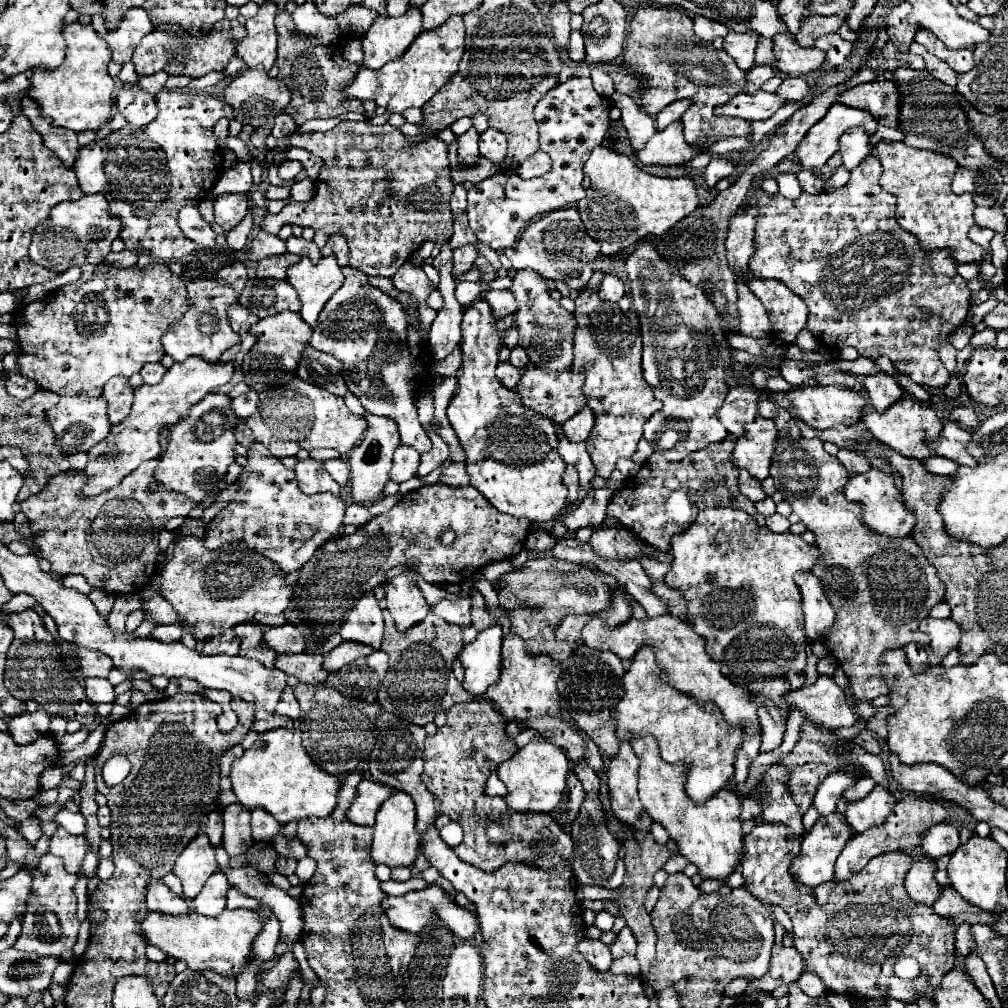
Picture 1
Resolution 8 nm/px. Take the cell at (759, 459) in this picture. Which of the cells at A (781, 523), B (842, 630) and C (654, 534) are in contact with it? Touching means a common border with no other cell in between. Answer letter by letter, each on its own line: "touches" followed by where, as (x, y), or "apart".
A: apart
B: touches (770, 465)
C: touches (732, 455)

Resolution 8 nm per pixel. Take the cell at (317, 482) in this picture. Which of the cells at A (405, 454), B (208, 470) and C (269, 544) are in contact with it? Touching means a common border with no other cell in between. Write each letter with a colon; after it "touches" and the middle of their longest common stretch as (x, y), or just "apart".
A: apart
B: apart
C: touches (311, 494)

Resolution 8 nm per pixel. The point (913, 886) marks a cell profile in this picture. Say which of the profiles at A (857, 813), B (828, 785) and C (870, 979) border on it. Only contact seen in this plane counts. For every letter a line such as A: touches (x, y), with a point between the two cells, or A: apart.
A: apart
B: apart
C: touches (907, 891)

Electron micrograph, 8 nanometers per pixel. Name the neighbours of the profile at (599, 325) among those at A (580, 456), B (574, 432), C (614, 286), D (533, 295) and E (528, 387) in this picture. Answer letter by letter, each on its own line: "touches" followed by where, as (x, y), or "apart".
A: touches (590, 458)
B: touches (594, 421)
C: touches (598, 294)
D: touches (573, 338)
E: touches (584, 392)

